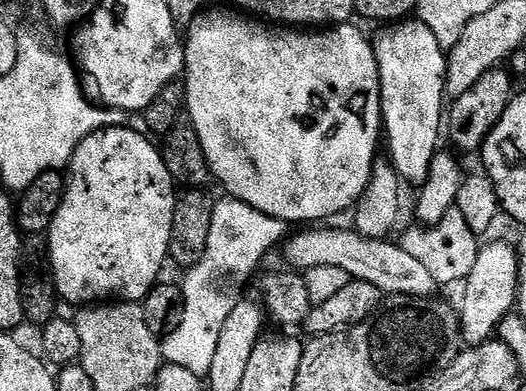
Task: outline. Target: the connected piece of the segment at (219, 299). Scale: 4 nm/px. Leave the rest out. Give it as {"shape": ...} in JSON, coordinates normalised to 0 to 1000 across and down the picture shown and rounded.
{"shape":[[[430,501],[424,509],[424,517],[418,512],[407,517],[403,583],[395,583],[395,634],[388,645],[388,655],[371,680],[359,683],[352,693],[354,714],[342,721],[348,752],[348,803],[340,834],[325,854],[306,867],[310,918],[321,934],[356,957],[397,959],[403,921],[411,913],[411,880],[418,880],[418,849],[426,849],[426,818],[433,818],[433,808],[441,808],[441,788],[451,783],[456,770],[452,731],[464,729],[489,696],[498,657],[521,627],[527,632],[548,598],[548,591],[544,593],[548,588],[546,570],[529,558],[510,552],[447,506]]]}

